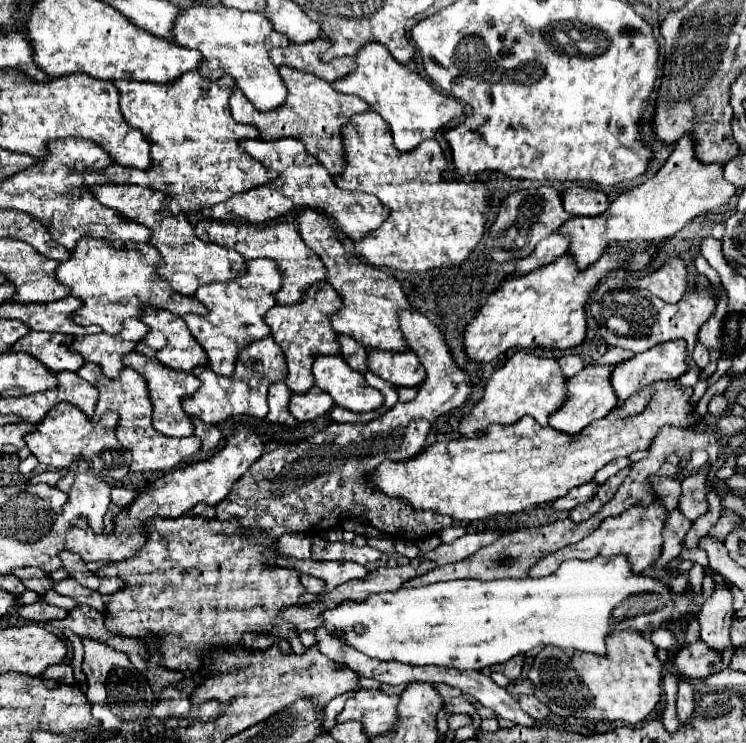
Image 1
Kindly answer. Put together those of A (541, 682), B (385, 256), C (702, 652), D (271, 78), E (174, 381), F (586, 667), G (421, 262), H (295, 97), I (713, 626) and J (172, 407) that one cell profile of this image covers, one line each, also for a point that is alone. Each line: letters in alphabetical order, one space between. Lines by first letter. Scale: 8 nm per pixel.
A F
B G
C
D
E J
H
I

